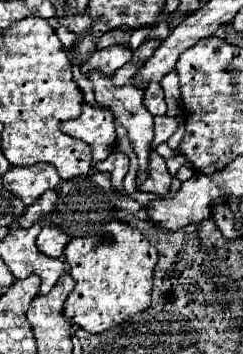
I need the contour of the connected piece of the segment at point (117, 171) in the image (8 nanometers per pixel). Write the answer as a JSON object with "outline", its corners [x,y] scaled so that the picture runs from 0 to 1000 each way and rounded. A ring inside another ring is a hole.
{"outline":[[[469,421],[444,449],[395,460],[395,477],[403,483],[453,483],[461,489],[461,523],[502,540],[502,506],[527,483],[527,466],[535,466],[535,444],[519,432],[502,432],[494,421]]]}

